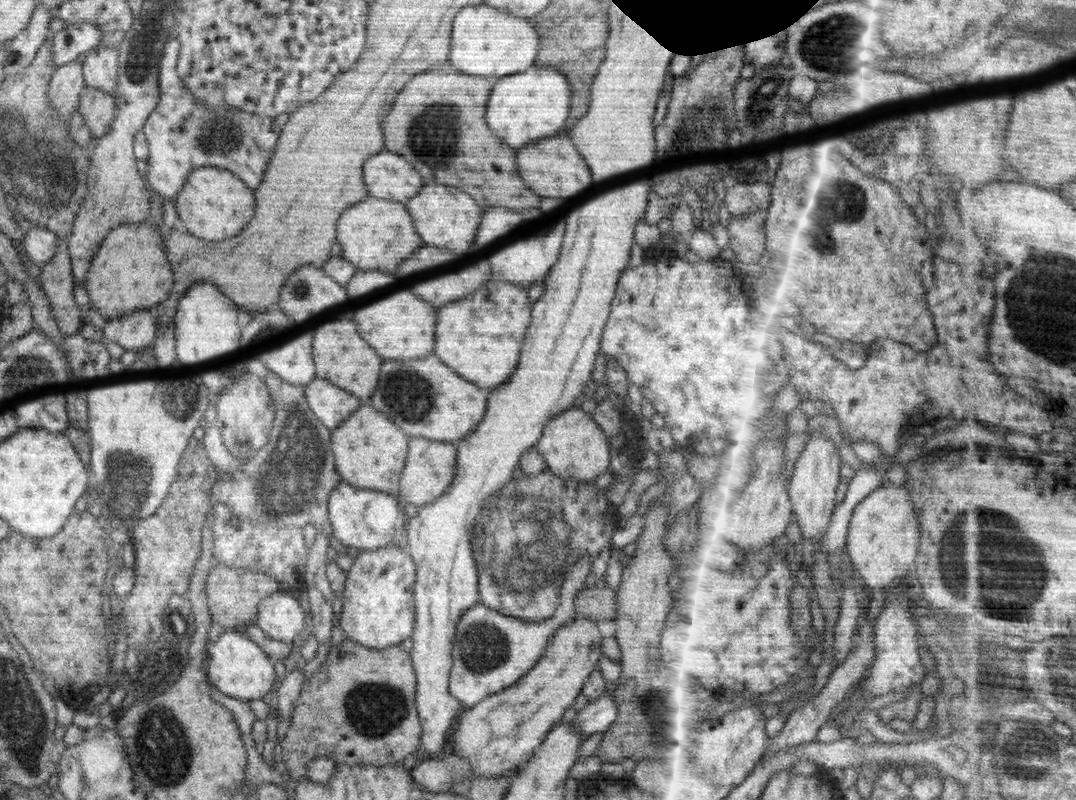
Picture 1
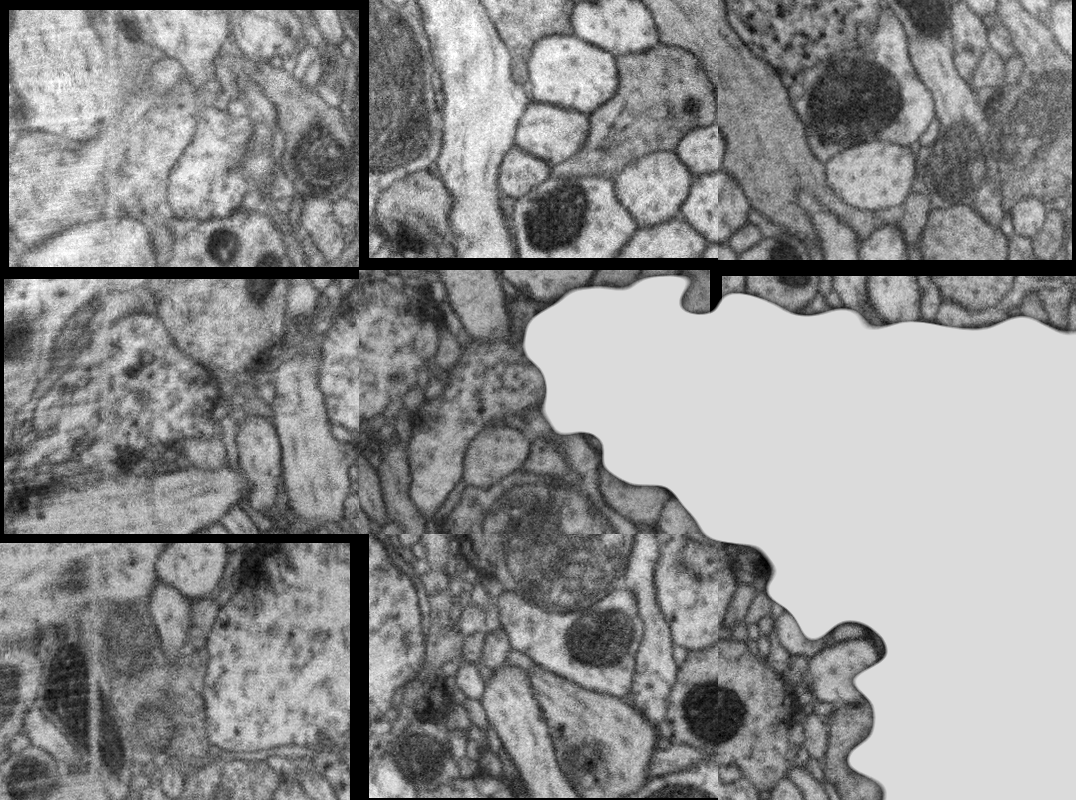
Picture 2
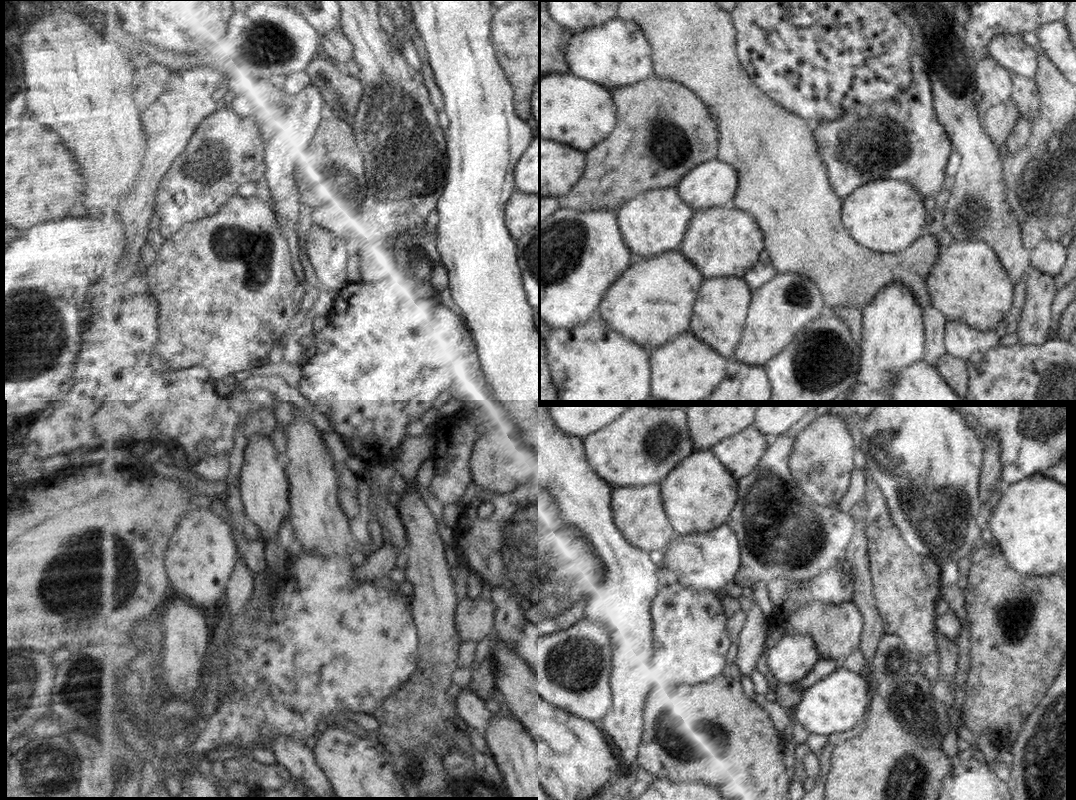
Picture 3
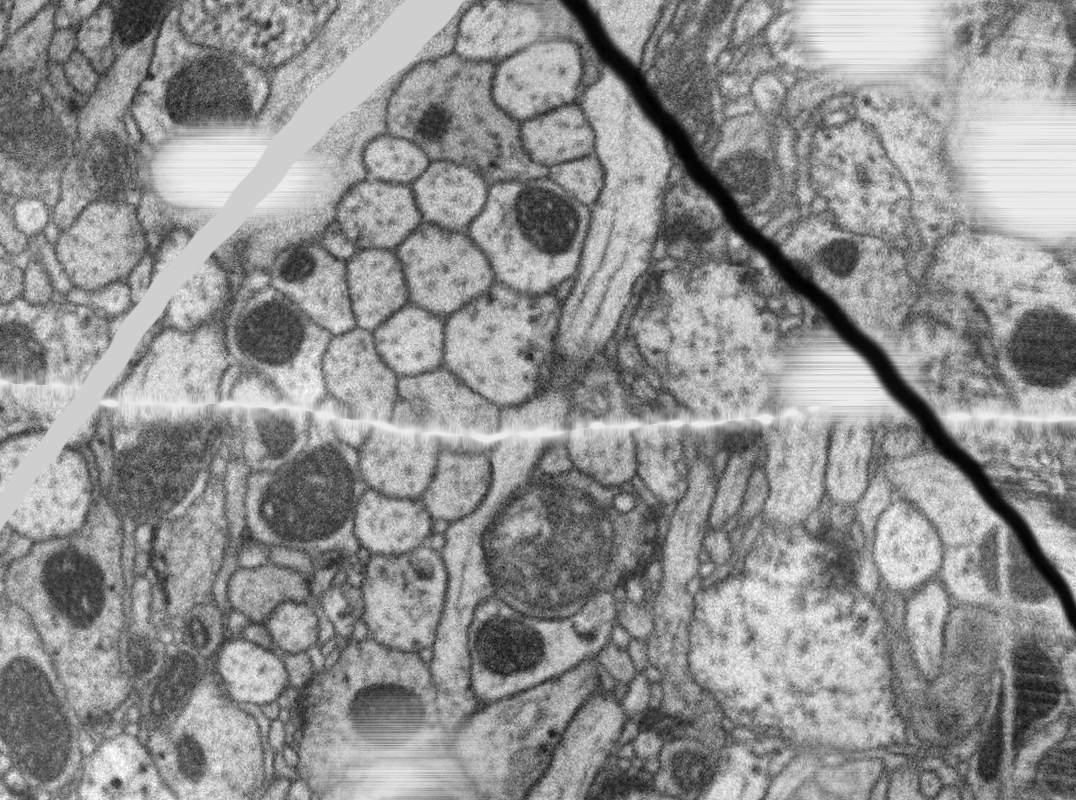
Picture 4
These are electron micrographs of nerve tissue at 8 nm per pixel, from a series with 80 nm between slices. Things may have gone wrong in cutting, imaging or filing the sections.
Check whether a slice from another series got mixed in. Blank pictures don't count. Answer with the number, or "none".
none

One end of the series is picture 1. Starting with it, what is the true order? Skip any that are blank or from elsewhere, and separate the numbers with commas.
1, 3, 4, 2

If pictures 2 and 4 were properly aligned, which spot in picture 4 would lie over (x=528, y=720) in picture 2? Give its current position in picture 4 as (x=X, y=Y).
(x=579, y=727)

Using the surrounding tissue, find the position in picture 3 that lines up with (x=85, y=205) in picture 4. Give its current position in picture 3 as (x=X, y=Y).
(x=994, y=248)

